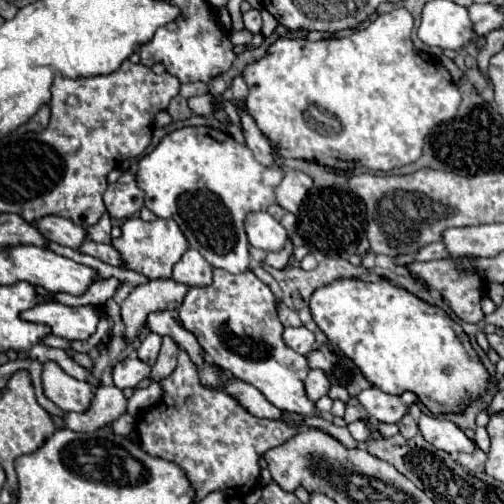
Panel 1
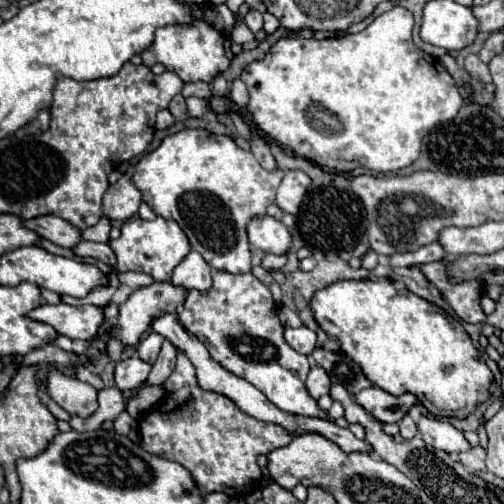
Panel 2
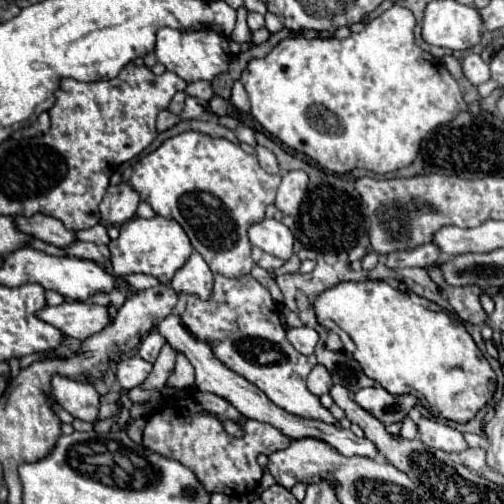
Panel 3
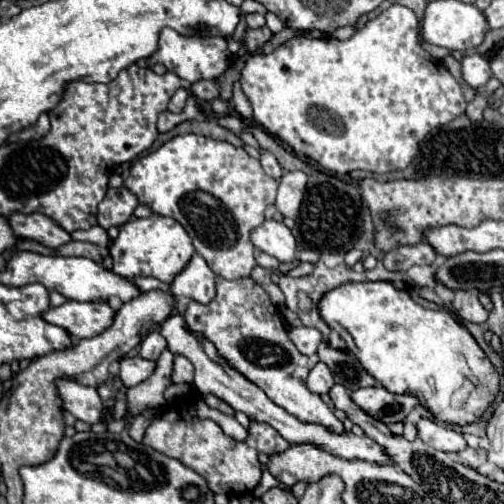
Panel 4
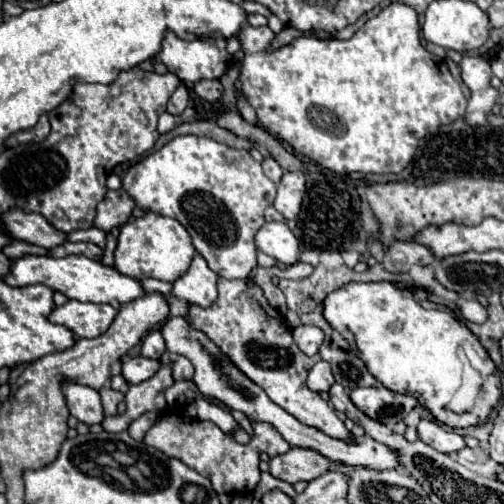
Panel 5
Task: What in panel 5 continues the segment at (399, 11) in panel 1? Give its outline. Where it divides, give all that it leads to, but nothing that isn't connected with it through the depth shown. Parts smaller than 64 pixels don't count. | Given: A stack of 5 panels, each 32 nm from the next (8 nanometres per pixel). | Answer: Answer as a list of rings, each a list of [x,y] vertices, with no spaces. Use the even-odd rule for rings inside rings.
[[[388,4],[350,40],[300,36],[278,50],[268,50],[270,44],[264,44],[264,26],[244,26],[238,40],[244,52],[240,70],[242,90],[256,110],[260,124],[292,148],[298,148],[300,140],[300,154],[334,174],[398,174],[408,166],[416,152],[416,144],[426,134],[464,116],[462,104],[466,106],[466,98],[462,98],[464,94],[460,84],[450,74],[446,62],[440,58],[436,62],[434,56],[420,44],[418,16],[406,4]]]

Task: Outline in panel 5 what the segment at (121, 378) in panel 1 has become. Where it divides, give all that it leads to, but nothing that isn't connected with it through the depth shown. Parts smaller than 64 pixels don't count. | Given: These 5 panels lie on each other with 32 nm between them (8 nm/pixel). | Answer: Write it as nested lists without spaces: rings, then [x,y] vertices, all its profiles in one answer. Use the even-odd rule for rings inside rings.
[[[136,356],[136,358],[132,358],[132,360],[128,360],[128,362],[122,364],[122,376],[130,384],[140,384],[140,382],[152,378],[160,370],[160,366],[162,366],[160,360]]]

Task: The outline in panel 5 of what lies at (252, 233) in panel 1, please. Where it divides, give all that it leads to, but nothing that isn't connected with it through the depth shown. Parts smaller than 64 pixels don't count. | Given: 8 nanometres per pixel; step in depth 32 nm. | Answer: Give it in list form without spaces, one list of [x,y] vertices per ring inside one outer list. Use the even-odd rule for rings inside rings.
[[[266,222],[256,234],[256,246],[286,266],[298,262],[300,242],[286,222]]]

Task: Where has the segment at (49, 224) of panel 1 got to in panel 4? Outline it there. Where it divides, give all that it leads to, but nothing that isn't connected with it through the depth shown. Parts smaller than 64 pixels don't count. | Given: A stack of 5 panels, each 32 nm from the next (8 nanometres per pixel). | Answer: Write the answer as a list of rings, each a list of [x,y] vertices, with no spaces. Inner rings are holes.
[[[14,212],[14,214],[6,216],[6,220],[16,238],[34,240],[48,248],[58,248],[58,246],[70,242],[70,234],[64,232],[54,220],[50,220],[48,216],[44,216],[40,212],[34,212],[34,214]]]

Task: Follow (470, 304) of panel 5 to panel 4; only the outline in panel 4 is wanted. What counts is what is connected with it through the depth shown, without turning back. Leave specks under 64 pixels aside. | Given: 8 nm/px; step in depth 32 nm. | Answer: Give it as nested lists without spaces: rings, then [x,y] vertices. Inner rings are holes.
[[[458,290],[452,300],[452,306],[460,314],[460,318],[474,324],[484,324],[488,318],[488,310],[478,302],[478,294],[480,292],[476,290],[466,290],[466,292]]]

